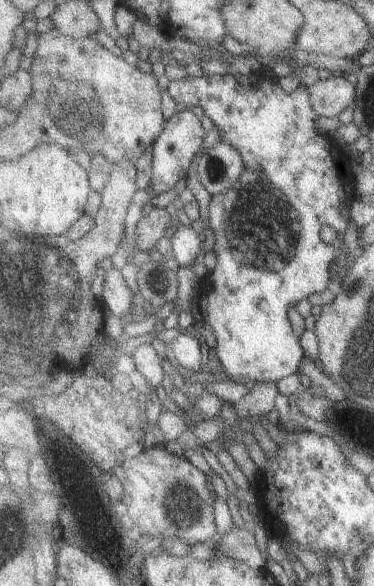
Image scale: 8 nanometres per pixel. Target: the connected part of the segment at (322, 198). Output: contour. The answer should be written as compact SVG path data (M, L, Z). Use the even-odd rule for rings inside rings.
M190 75L170 82L169 92L180 107L194 105L206 113L219 129L221 139L230 142L244 155L247 168L237 186L213 197L210 205L218 265L200 282L203 316L214 329L218 358L233 380L241 383L246 378L255 383L278 382L284 377L302 375L299 367L305 359L305 349L301 347L301 335L293 328L290 310L333 283L347 229L354 222L346 217L346 210L358 194L352 171L353 158L334 138L319 130L317 119L320 115L313 105L310 87L301 84L297 91L287 93L280 83L272 81L269 91L263 91L259 85L253 87L248 81L247 76ZM325 225L335 228L338 233L333 244L321 239L321 229Z

